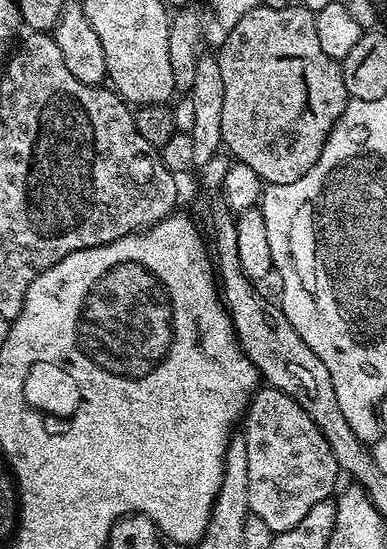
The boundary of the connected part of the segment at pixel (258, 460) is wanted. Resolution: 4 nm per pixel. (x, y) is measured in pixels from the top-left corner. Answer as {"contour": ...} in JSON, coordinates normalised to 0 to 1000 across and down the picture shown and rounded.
{"contour":[[[680,703],[661,712],[638,738],[633,763],[623,772],[633,820],[643,827],[643,922],[649,938],[677,944],[685,958],[708,969],[757,965],[819,914],[848,909],[868,894],[866,880],[881,872],[881,858],[863,838],[860,820],[809,761],[757,725],[726,710]]]}

